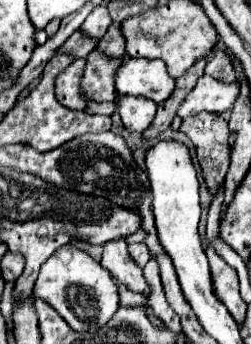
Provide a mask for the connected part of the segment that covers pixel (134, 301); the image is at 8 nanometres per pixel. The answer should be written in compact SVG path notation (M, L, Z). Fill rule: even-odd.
M120 285L120 303L122 303L124 307L140 307L140 309L146 309L150 321L154 321L154 313L150 313L150 307L146 305L146 295L144 295L144 293L126 291L126 289Z

